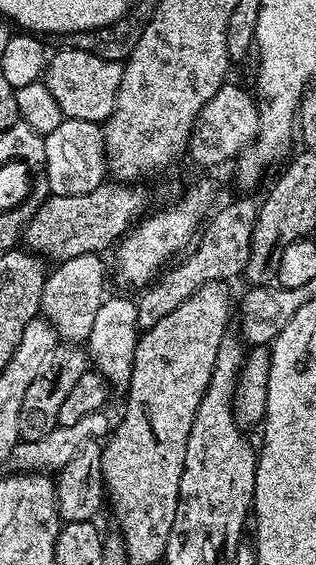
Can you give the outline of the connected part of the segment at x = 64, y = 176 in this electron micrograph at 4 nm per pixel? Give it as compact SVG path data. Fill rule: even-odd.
M64 118L60 126L56 126L56 130L52 130L52 134L48 134L44 139L44 174L48 178L48 186L53 195L88 194L107 179L106 147L99 125Z

